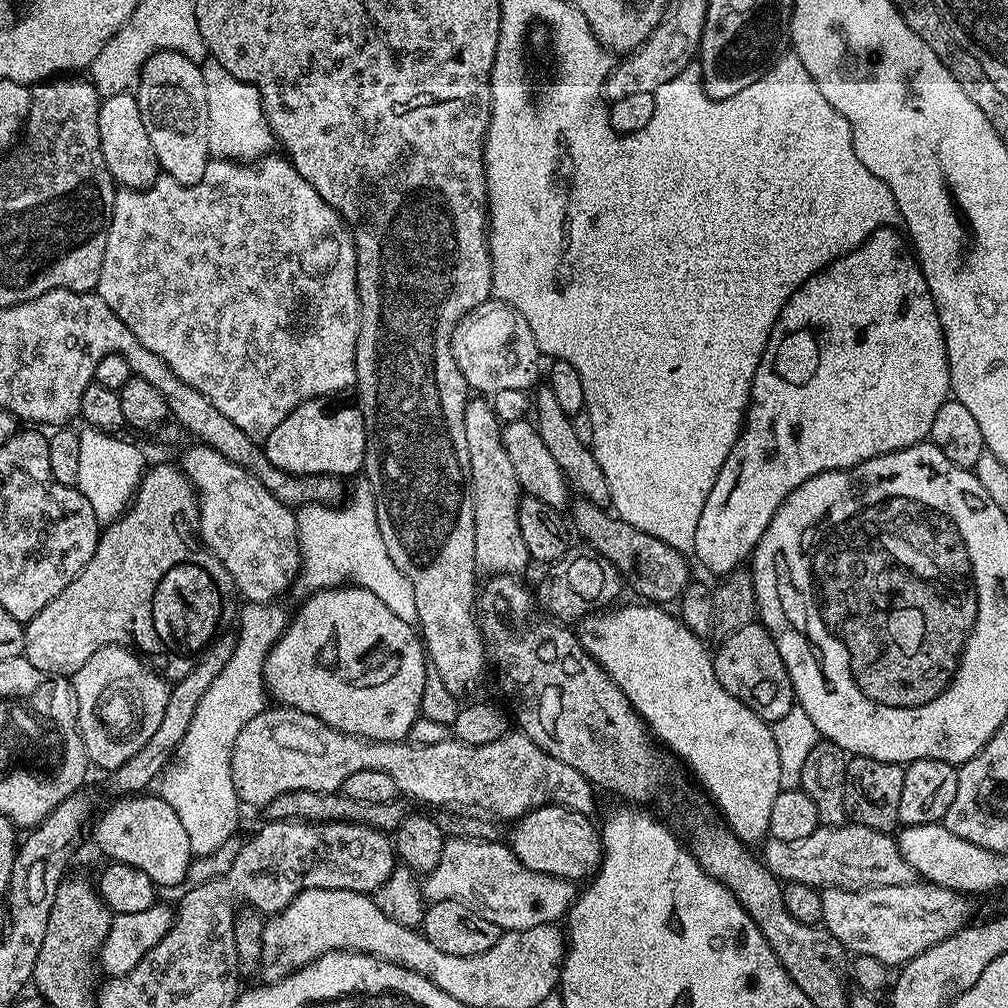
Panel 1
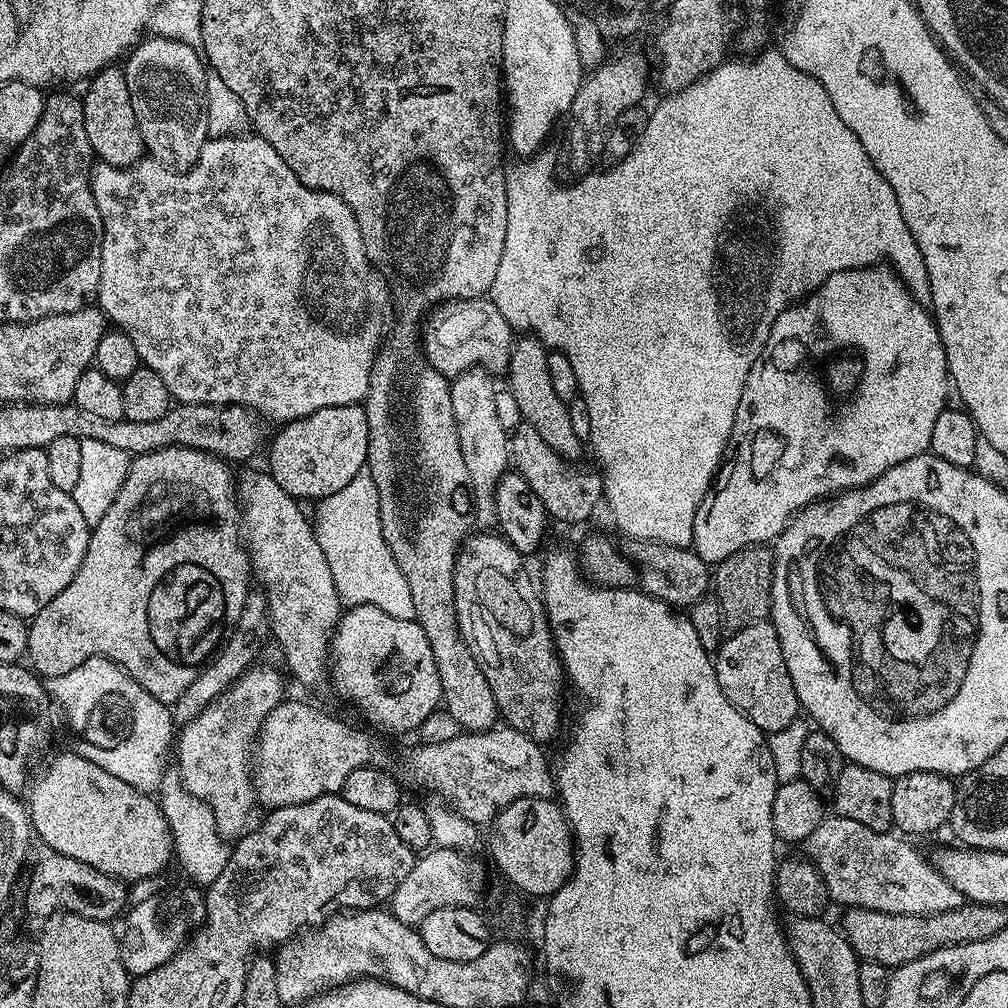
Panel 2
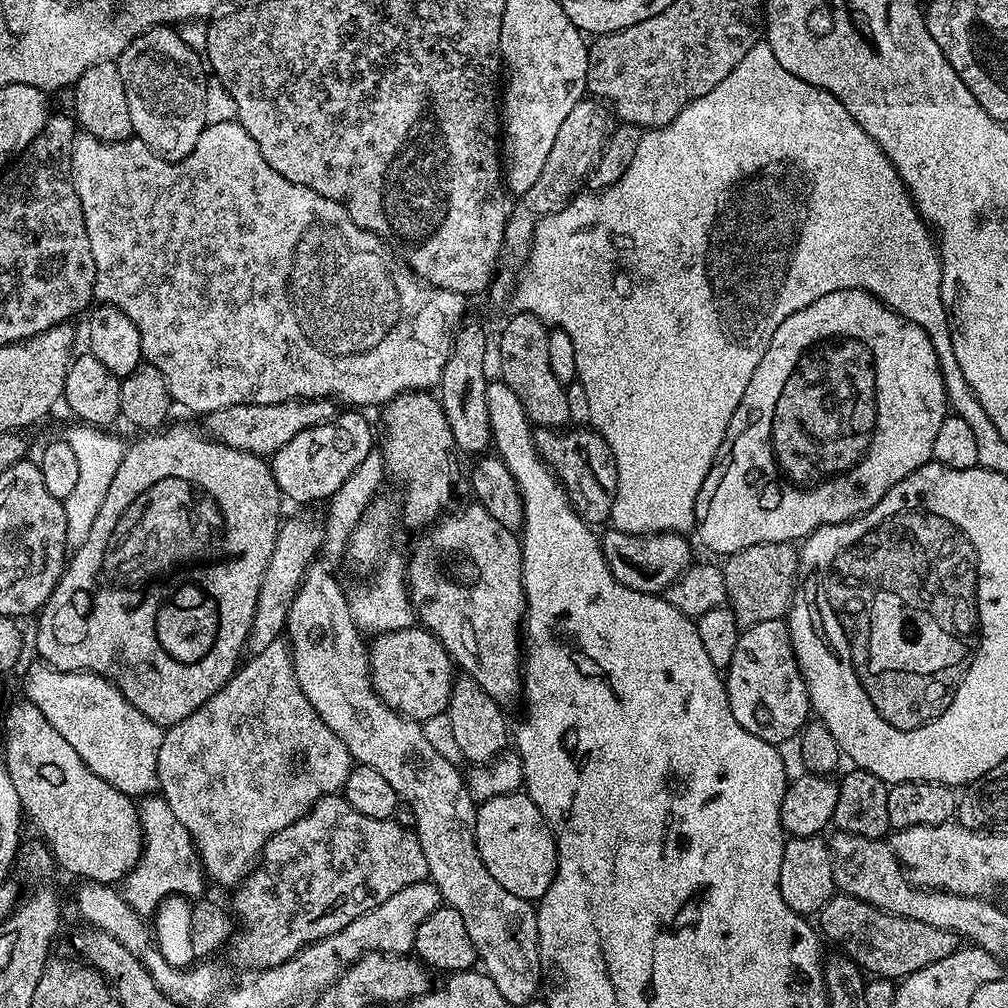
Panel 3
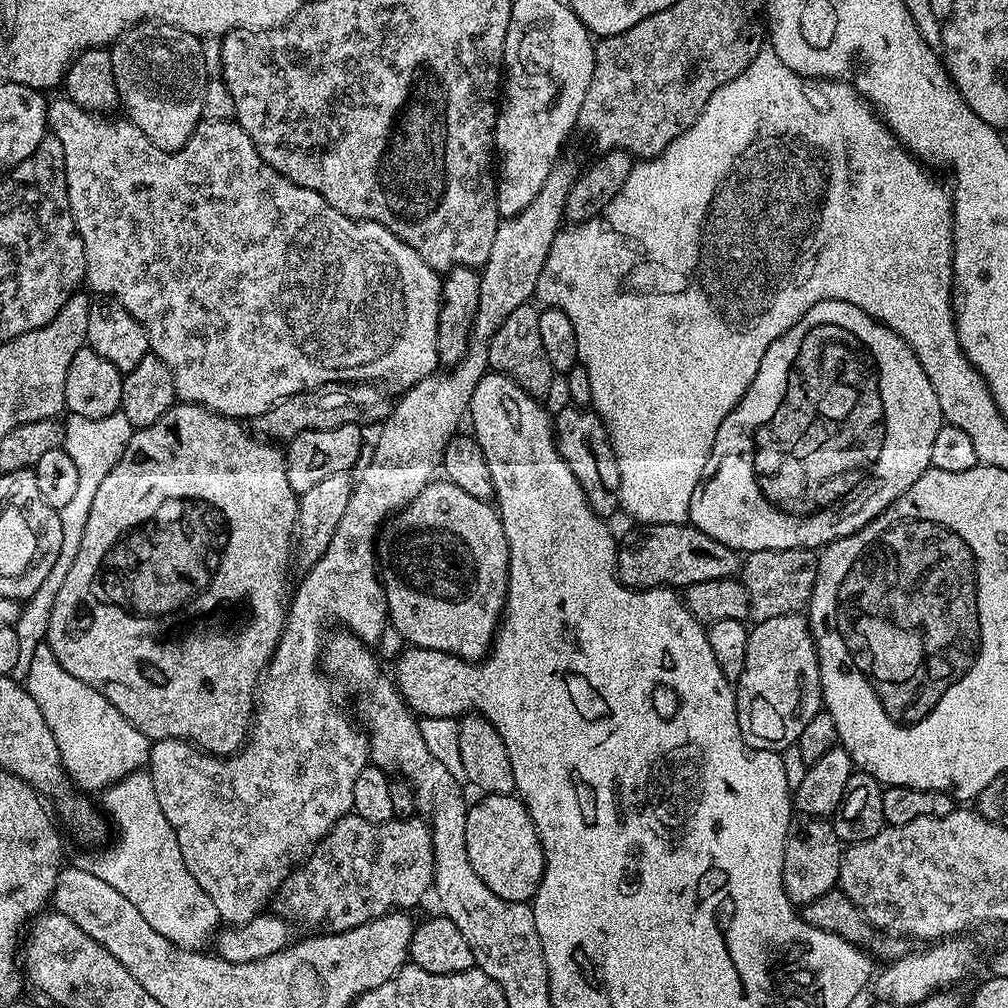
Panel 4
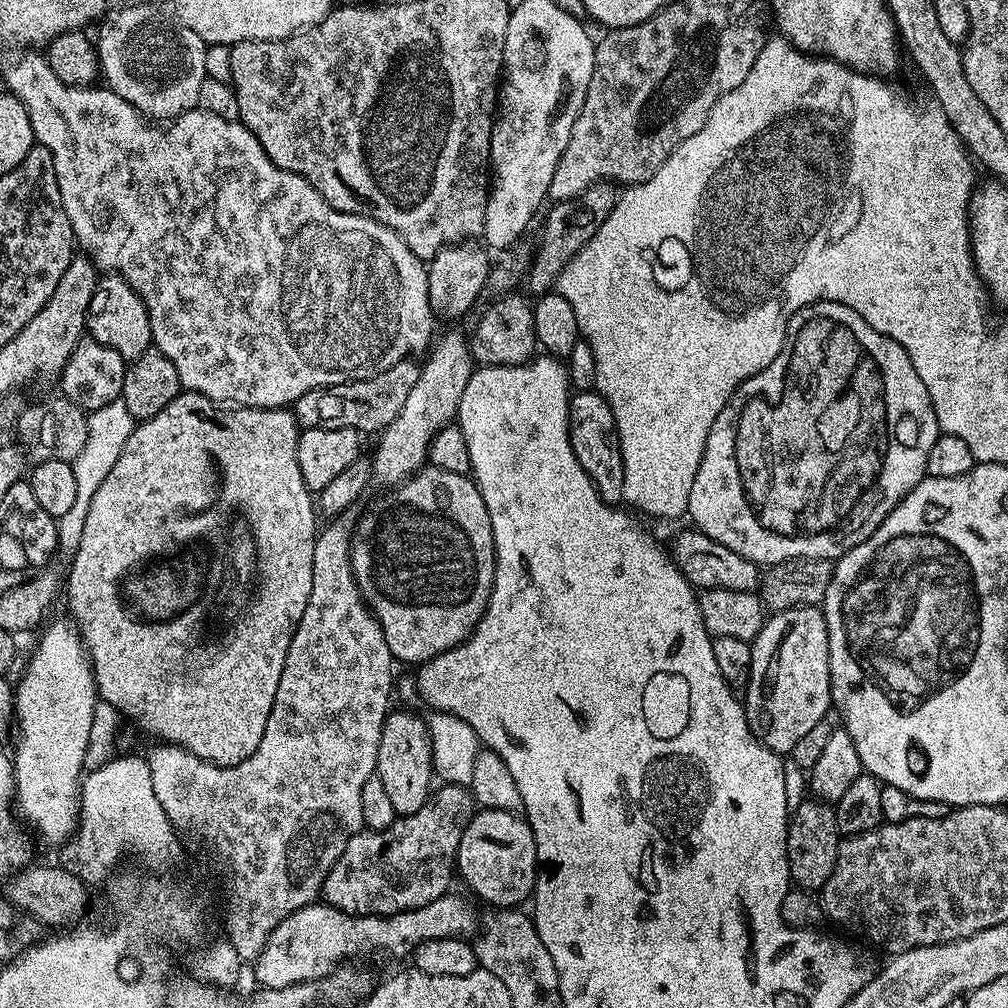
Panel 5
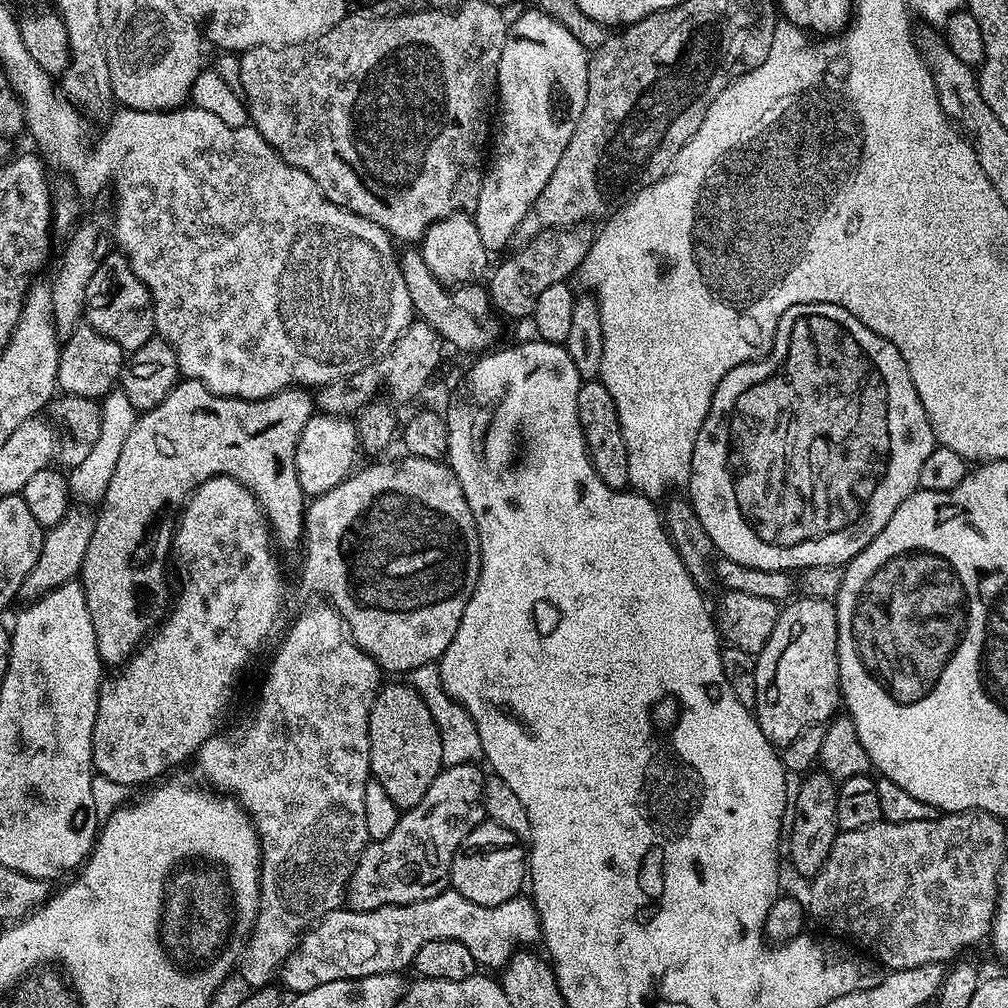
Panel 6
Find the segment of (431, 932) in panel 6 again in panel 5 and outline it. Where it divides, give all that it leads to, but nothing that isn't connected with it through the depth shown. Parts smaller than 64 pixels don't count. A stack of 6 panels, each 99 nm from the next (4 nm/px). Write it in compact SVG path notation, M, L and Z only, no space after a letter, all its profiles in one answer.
M455 894L393 916L351 916L327 902L308 904L302 910L296 910L294 914L287 916L270 934L272 944L266 942L260 953L272 956L272 964L259 957L255 960L257 985L260 988L285 988L319 982L333 971L336 965L332 964L339 960L356 960L371 952L407 957L422 942L430 942L430 938L468 938L477 928L478 916L476 920L471 906Z

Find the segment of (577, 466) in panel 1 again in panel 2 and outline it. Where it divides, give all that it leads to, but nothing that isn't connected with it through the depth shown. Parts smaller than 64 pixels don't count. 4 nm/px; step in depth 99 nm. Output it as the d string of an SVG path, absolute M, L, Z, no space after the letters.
M521 335L512 345L506 388L512 393L514 402L518 402L521 421L534 426L534 431L542 437L542 442L546 442L546 446L554 449L563 460L576 462L581 459L579 456L583 454L584 448L586 452L586 444L574 434L568 405L562 402L562 398L558 398L550 382L550 369L546 366L548 353L549 349L545 348L537 336Z

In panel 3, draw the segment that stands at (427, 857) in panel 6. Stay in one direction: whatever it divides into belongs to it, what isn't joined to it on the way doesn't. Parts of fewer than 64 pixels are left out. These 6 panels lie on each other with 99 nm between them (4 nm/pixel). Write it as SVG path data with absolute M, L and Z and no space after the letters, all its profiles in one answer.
M343 795L321 796L306 815L268 839L258 863L235 885L230 908L238 921L238 931L227 945L228 956L238 967L248 968L244 970L278 966L309 944L338 934L354 918L373 906L382 906L386 898L427 876L426 854L422 854L420 838L413 829L404 828L395 819L366 818L366 814L358 814L354 806L347 804Z

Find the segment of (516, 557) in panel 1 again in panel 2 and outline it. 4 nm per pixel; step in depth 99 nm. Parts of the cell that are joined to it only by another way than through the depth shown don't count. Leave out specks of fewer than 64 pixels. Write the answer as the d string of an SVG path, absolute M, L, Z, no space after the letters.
M477 366L451 381L450 404L454 406L454 422L458 426L458 442L462 446L462 462L466 462L468 471L468 487L474 505L474 520L481 529L488 530L496 524L496 508L492 505L494 494L500 479L510 468L508 451L509 429L502 426L502 418L498 418L498 402L496 401L497 385L492 385L493 377L485 369Z

